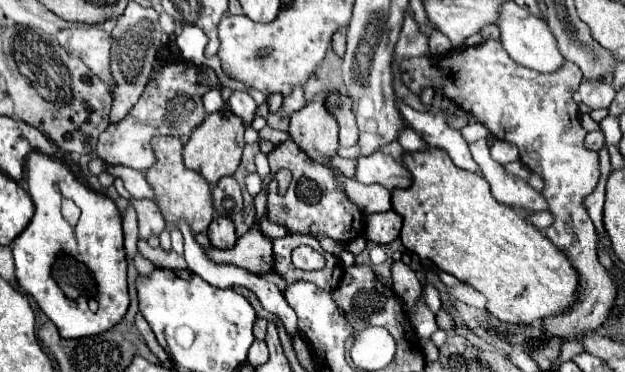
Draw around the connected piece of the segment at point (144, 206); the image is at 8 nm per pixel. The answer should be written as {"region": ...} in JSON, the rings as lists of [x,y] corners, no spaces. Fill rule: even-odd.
{"region":[[[131,198],[129,202],[135,208],[137,218],[139,218],[139,236],[145,240],[153,234],[159,236],[161,230],[165,228],[165,220],[163,220],[163,214],[161,214],[157,202],[149,200],[149,198],[141,198],[141,200]]]}

